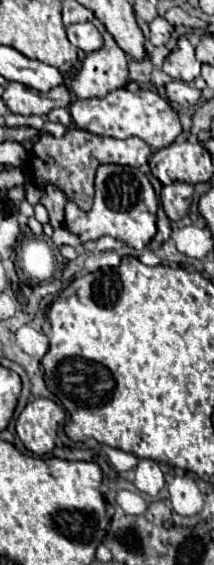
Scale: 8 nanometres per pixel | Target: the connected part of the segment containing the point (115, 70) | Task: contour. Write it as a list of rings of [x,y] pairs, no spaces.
[[[92,20],[94,26],[104,36],[104,46],[90,52],[82,62],[80,72],[72,82],[72,92],[76,98],[102,98],[108,92],[128,84],[128,56],[108,34],[102,22]]]

